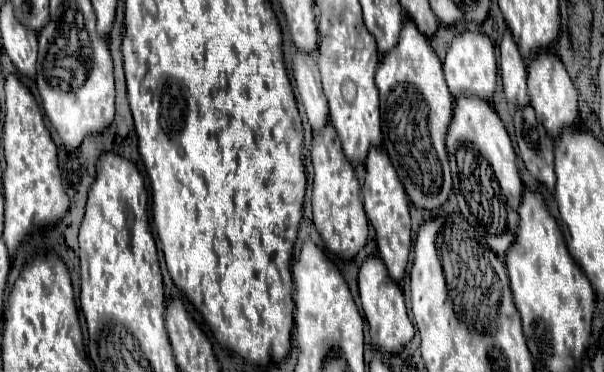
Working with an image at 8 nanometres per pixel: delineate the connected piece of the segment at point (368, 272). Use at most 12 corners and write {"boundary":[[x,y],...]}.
{"boundary":[[384,261],[362,263],[362,309],[374,343],[398,353],[414,337],[404,293]]}

